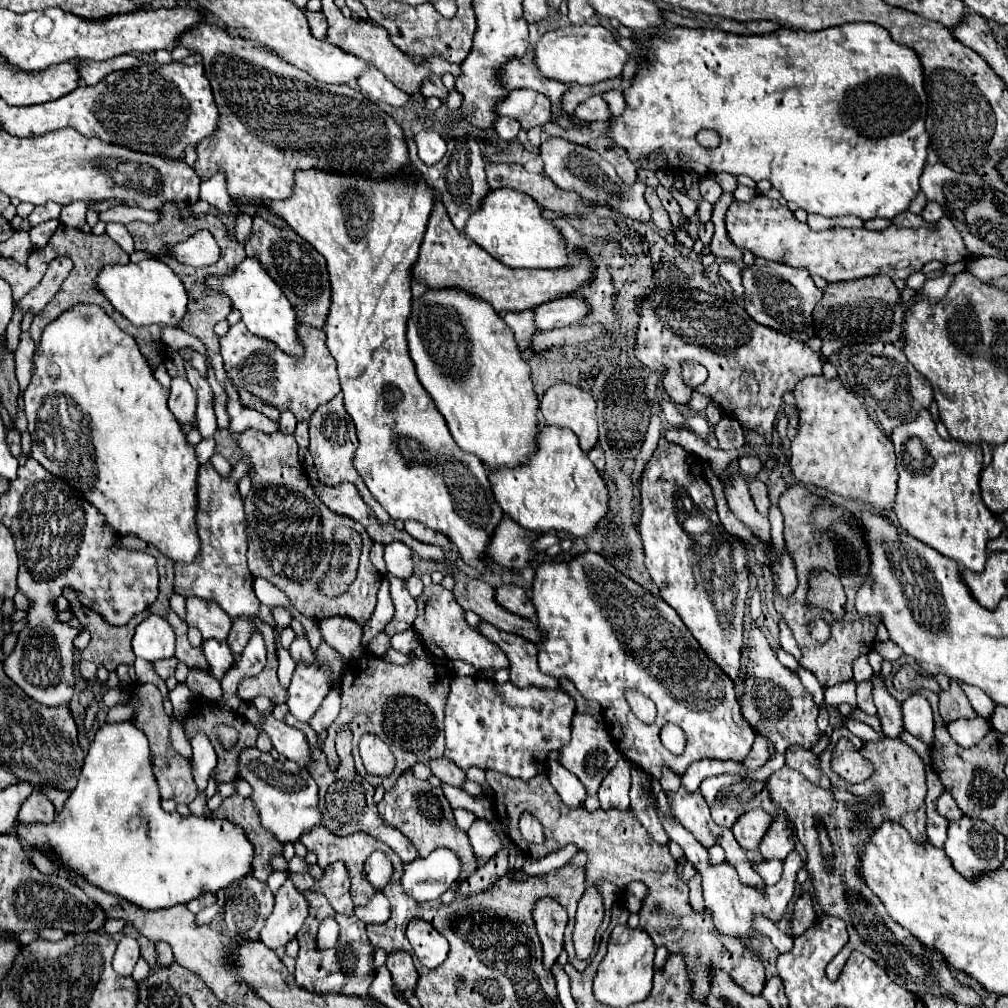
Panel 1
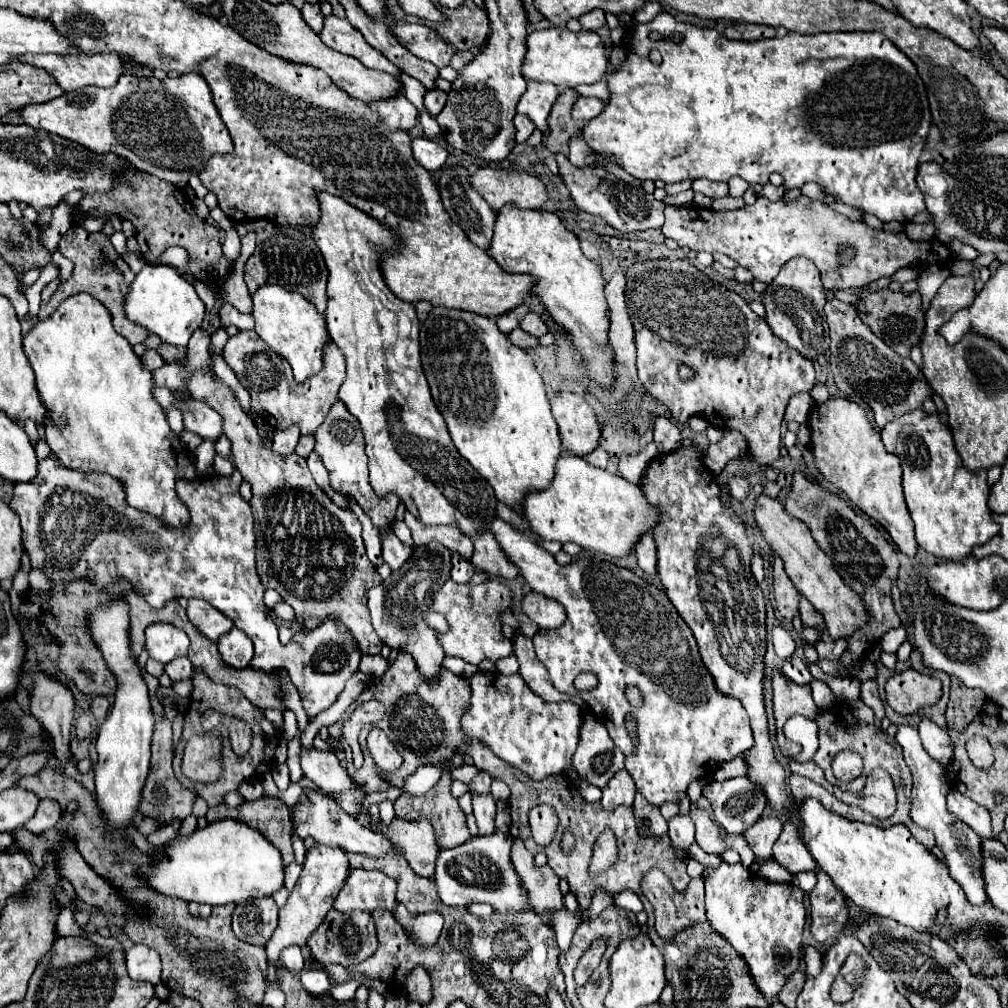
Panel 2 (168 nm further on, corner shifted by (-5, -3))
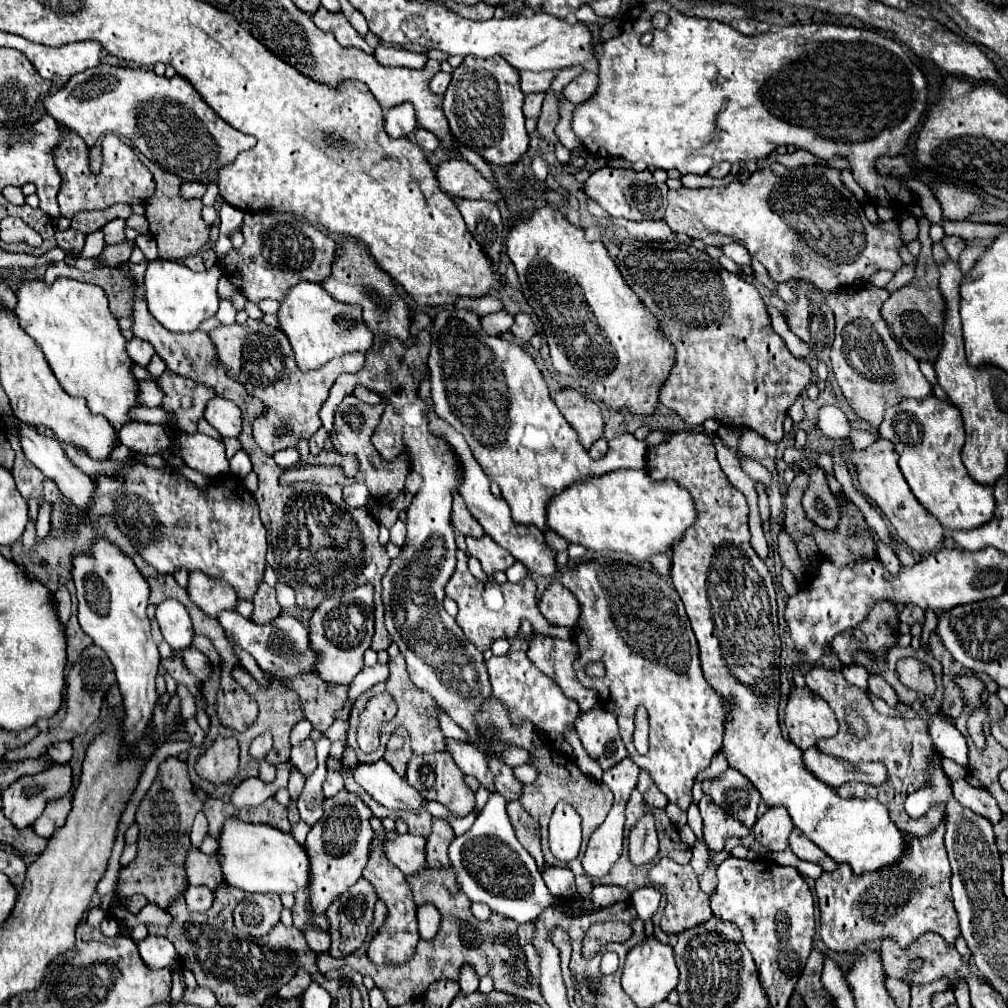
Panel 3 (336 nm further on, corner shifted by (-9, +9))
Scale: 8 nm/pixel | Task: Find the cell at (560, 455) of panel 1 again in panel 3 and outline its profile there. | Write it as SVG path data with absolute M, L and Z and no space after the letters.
M620 469L602 477L574 483L550 501L548 525L570 543L590 551L620 551L638 561L668 553L696 519L690 493L674 479L652 481L644 469Z

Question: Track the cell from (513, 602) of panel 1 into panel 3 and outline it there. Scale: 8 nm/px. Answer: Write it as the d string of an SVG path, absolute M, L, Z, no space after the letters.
M554 581L548 585L540 599L540 613L552 625L564 625L574 629L574 623L578 623L580 615L580 603L562 583Z

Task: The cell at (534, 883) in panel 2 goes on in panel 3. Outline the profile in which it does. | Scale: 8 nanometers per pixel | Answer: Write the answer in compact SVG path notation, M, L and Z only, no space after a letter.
M510 801L506 809L508 809L508 817L510 817L510 823L512 823L514 831L516 831L518 841L536 859L538 869L542 871L544 857L542 857L542 851L540 851L540 827L538 827L538 821L526 813L526 809L520 805L520 801Z

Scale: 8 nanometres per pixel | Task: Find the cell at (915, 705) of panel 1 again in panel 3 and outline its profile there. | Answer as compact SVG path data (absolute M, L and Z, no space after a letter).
M934 715L932 723L930 723L930 735L932 741L936 745L936 751L942 757L948 757L952 761L956 761L960 767L966 769L968 763L968 747L966 747L966 739L962 737L962 733L954 727L954 723L948 723L940 717Z

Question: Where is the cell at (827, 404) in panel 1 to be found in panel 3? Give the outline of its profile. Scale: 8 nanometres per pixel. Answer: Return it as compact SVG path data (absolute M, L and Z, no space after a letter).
M878 439L868 449L864 449L862 455L852 455L852 461L858 469L860 489L864 491L866 497L870 497L880 507L880 511L886 515L890 525L896 529L896 535L900 537L900 541L918 555L926 555L940 549L944 541L944 529L938 527L938 519L934 519L928 511L924 511L924 507L914 499L898 467L898 453L892 447L892 443Z

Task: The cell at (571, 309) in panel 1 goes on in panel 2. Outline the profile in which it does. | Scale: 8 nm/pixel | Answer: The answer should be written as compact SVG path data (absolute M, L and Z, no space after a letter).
M534 311L526 313L526 317L520 321L520 327L522 327L526 333L536 335L536 337L542 337L542 335L548 333L548 325L546 325L544 319L542 319L538 313L534 313Z

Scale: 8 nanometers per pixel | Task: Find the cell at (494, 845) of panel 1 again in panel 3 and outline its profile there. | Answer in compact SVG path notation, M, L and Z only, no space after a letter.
M446 737L446 751L452 755L456 765L464 771L464 775L474 775L482 787L488 787L492 793L496 793L494 781L492 781L492 775L488 769L488 761L478 747L474 747L468 741L458 741L458 739Z

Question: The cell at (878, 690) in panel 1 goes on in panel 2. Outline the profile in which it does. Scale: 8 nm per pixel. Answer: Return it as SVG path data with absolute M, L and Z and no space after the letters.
M896 725L896 741L904 749L906 765L912 771L914 787L912 787L912 807L910 817L916 825L932 831L936 835L936 845L946 857L946 865L950 867L950 875L962 883L962 889L966 891L966 897L970 903L984 903L986 893L982 885L982 855L980 855L980 841L982 837L976 835L966 823L958 821L948 809L946 809L946 795L950 791L946 767L930 759L926 749L920 743L918 729L912 725Z

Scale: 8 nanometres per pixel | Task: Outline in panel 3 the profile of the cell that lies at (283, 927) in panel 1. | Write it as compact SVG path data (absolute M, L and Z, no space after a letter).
M342 789L334 797L324 799L322 809L324 815L312 825L306 839L306 851L310 857L312 873L310 903L316 913L324 913L334 897L346 893L360 879L368 863L370 845L374 839L374 831L370 825L372 811L356 793Z

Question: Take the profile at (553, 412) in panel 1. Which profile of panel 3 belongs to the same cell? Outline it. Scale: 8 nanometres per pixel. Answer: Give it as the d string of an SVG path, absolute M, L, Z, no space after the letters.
M574 389L558 391L554 395L554 401L564 419L576 429L584 449L590 449L592 443L598 441L604 433L604 419L600 407Z

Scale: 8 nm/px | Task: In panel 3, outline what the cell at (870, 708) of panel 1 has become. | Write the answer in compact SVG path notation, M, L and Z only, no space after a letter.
M872 675L870 677L870 681L868 681L870 685L868 685L868 689L876 695L876 697L880 697L880 699L884 699L890 707L896 707L898 703L900 703L900 699L898 699L898 695L896 695L896 691L880 677L880 675Z

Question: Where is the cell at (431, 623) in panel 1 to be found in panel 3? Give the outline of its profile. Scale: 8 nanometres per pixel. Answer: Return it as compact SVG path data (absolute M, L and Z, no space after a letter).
M456 551L456 559L458 559L456 573L450 577L450 581L446 585L446 595L456 601L456 605L458 605L456 623L460 625L460 629L464 631L464 635L476 645L476 649L486 651L500 637L506 637L506 639L516 637L518 631L520 631L520 623L524 619L528 619L532 624L535 633L542 633L542 635L556 637L556 639L572 639L574 637L572 629L550 625L544 619L544 615L538 611L536 583L532 579L522 579L518 583L504 583L504 585L500 585L502 587L502 595L504 595L504 607L500 611L490 611L490 609L486 609L484 599L482 599L482 591L484 591L482 581L474 579L472 573L470 573L470 569L468 569L468 557L466 557L466 553L464 551Z

